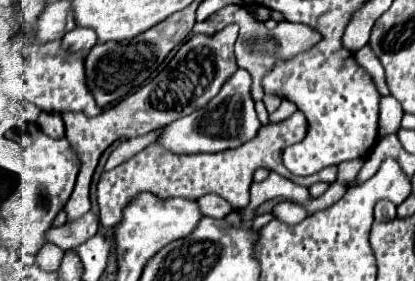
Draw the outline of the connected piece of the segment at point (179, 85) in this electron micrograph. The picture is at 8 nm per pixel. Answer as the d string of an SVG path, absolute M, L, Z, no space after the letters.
M228 25L220 33L208 37L208 35L192 35L190 41L186 41L170 61L170 65L160 71L146 87L142 87L138 93L122 99L114 107L106 107L98 117L86 117L82 113L64 113L64 125L66 125L66 139L72 143L74 151L78 153L82 167L76 179L74 193L66 205L68 221L82 217L90 209L90 181L94 175L94 169L98 165L100 155L118 139L130 139L138 133L148 133L158 127L166 127L168 123L191 114L194 111L192 99L212 99L226 79L238 69L234 65L234 41L238 37L238 25Z

